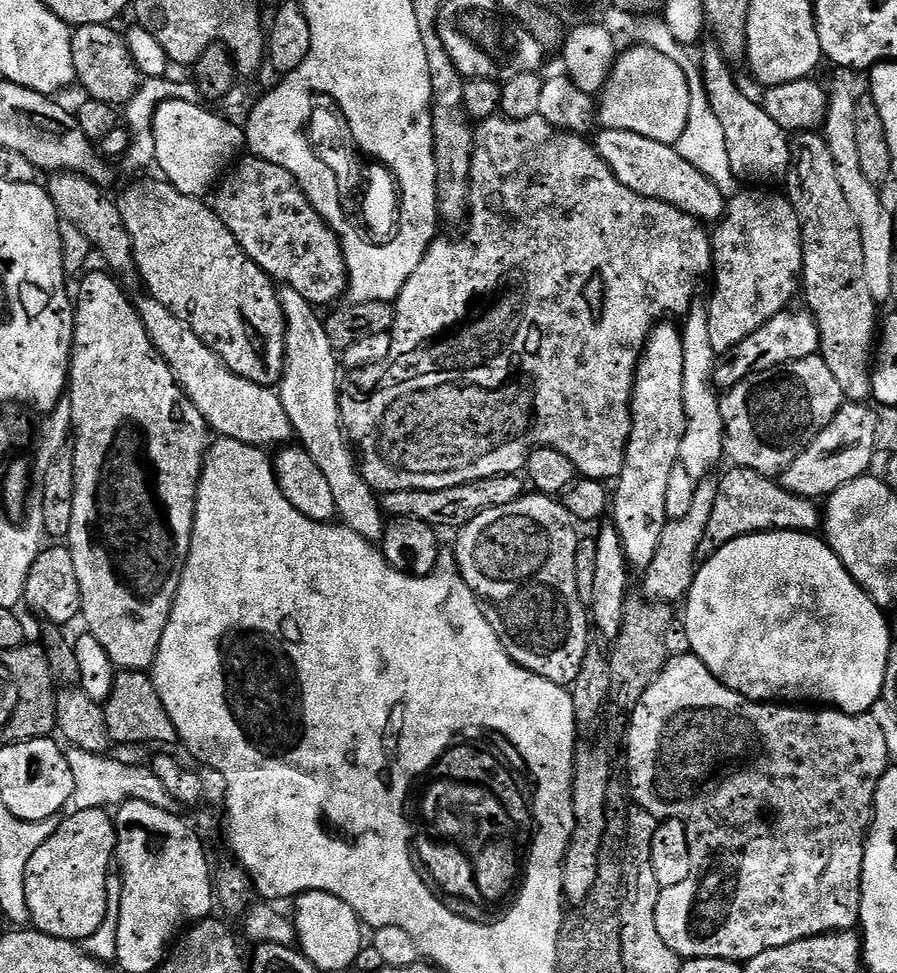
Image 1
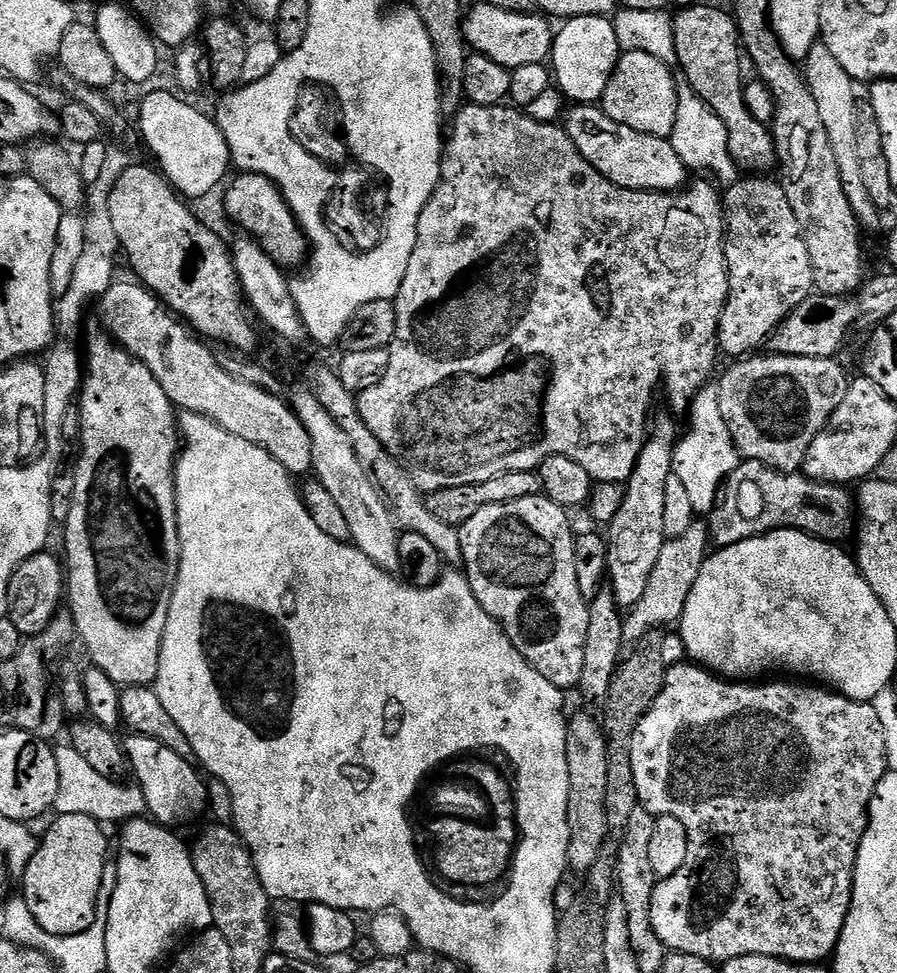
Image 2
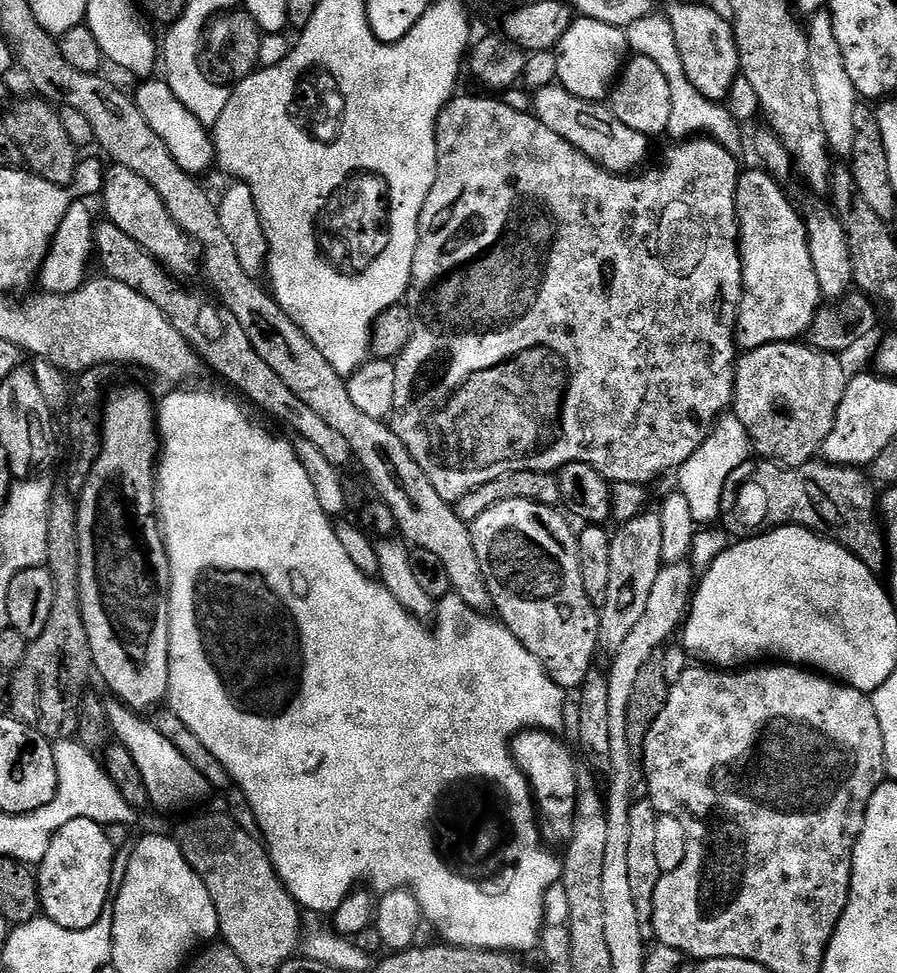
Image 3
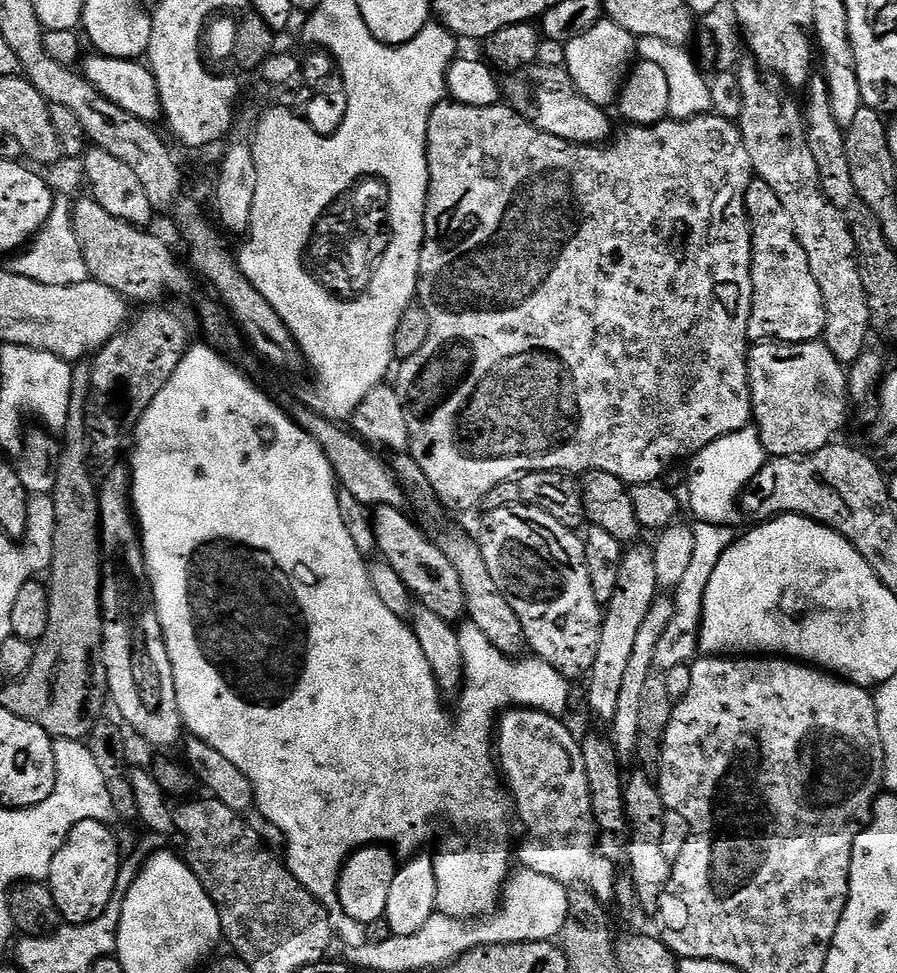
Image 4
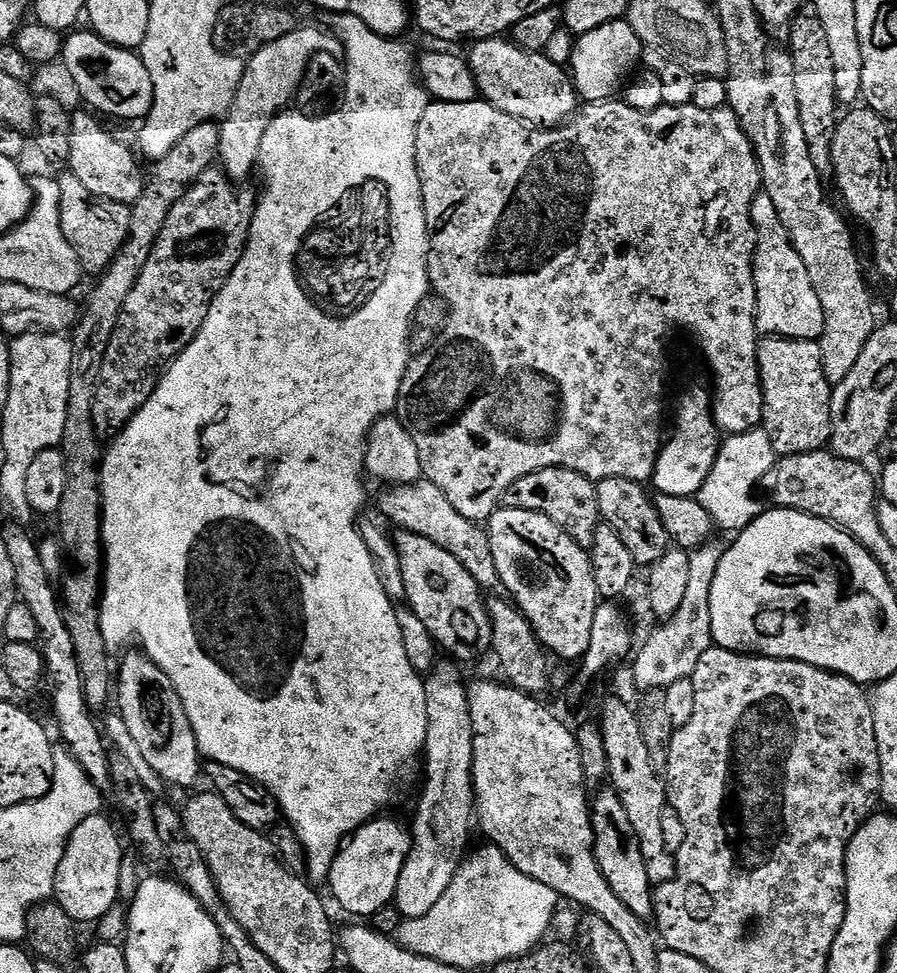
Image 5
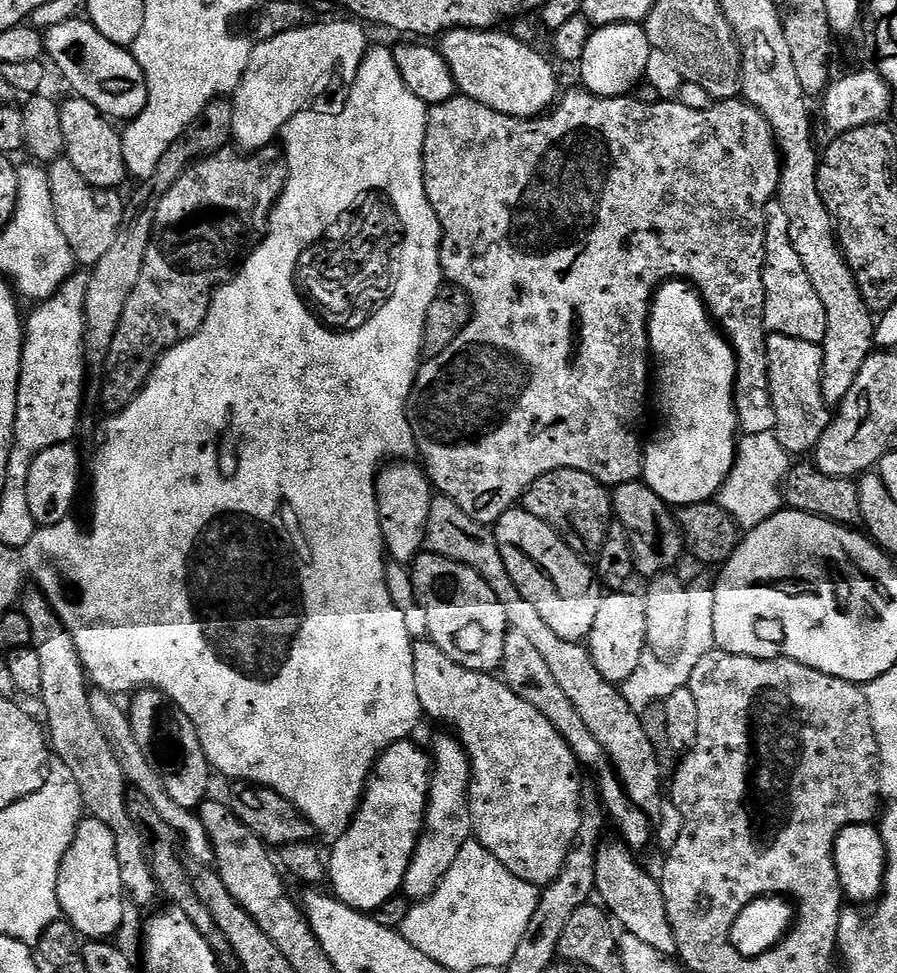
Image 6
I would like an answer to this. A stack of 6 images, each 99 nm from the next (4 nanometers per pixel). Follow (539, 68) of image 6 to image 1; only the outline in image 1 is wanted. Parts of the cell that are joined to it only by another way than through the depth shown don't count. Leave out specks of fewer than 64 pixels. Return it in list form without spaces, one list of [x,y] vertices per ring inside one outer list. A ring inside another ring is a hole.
[[[601,127],[599,131],[596,140],[594,139],[595,150],[602,158],[602,162],[606,162],[606,166],[610,166],[614,178],[618,178],[618,182],[622,182],[622,186],[634,190],[634,194],[642,194],[642,198],[654,198],[658,202],[666,202],[701,222],[709,222],[708,220],[716,222],[724,215],[726,199],[722,191],[718,190],[714,180],[711,180],[706,174],[702,174],[701,170],[690,166],[690,162],[686,162],[686,158],[682,158],[678,154],[675,146],[654,142],[654,138],[642,138],[642,134],[630,134],[630,130]]]

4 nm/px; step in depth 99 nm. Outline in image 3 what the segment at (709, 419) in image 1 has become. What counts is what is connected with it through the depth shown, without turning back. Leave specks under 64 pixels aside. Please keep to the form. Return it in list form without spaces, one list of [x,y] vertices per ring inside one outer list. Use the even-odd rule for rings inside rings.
[[[725,414],[716,421],[716,429],[694,450],[694,454],[678,469],[678,490],[690,502],[690,514],[694,514],[697,525],[704,526],[711,520],[719,521],[722,516],[724,494],[730,481],[739,473],[743,464],[749,463],[750,445],[746,426],[735,414]]]

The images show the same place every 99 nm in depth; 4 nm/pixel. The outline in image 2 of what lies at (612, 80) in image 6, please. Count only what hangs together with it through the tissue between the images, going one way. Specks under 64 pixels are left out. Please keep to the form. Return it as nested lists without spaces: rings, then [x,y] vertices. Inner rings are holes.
[[[587,16],[565,20],[552,42],[550,71],[562,97],[576,104],[595,105],[603,101],[604,91],[622,55],[615,23],[606,16]]]

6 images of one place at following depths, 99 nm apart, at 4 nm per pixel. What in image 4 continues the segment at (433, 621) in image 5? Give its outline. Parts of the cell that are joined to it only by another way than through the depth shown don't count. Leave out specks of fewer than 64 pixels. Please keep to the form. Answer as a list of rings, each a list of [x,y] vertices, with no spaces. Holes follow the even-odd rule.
[[[399,508],[375,509],[372,529],[376,531],[376,547],[382,559],[394,566],[394,574],[402,578],[419,607],[434,610],[434,614],[446,622],[456,622],[459,616],[465,615],[462,578],[458,578],[458,570],[454,570],[439,543],[435,539],[428,540],[427,534],[404,514]]]

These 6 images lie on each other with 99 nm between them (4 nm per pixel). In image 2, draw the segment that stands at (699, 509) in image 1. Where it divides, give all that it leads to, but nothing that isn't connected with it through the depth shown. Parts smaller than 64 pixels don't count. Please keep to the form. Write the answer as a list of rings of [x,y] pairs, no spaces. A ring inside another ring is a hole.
[[[694,523],[690,530],[686,530],[686,534],[665,539],[662,554],[658,554],[658,562],[650,573],[646,591],[642,593],[641,600],[624,616],[625,645],[635,646],[646,634],[679,625],[686,610],[686,598],[690,598],[690,590],[694,590],[694,582],[698,582],[698,574],[709,555],[710,537],[707,523]]]

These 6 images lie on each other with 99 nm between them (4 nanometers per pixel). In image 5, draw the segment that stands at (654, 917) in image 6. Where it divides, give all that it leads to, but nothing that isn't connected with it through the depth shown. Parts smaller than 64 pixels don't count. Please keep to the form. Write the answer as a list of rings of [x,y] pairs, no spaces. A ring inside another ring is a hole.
[[[605,786],[591,797],[590,811],[596,861],[602,870],[602,876],[606,878],[606,882],[610,882],[610,890],[614,890],[614,895],[632,913],[648,920],[654,912],[654,885],[650,882],[650,874],[646,874],[646,858],[634,834],[634,826],[630,826],[630,814],[626,814],[622,798],[618,798],[612,787]]]

